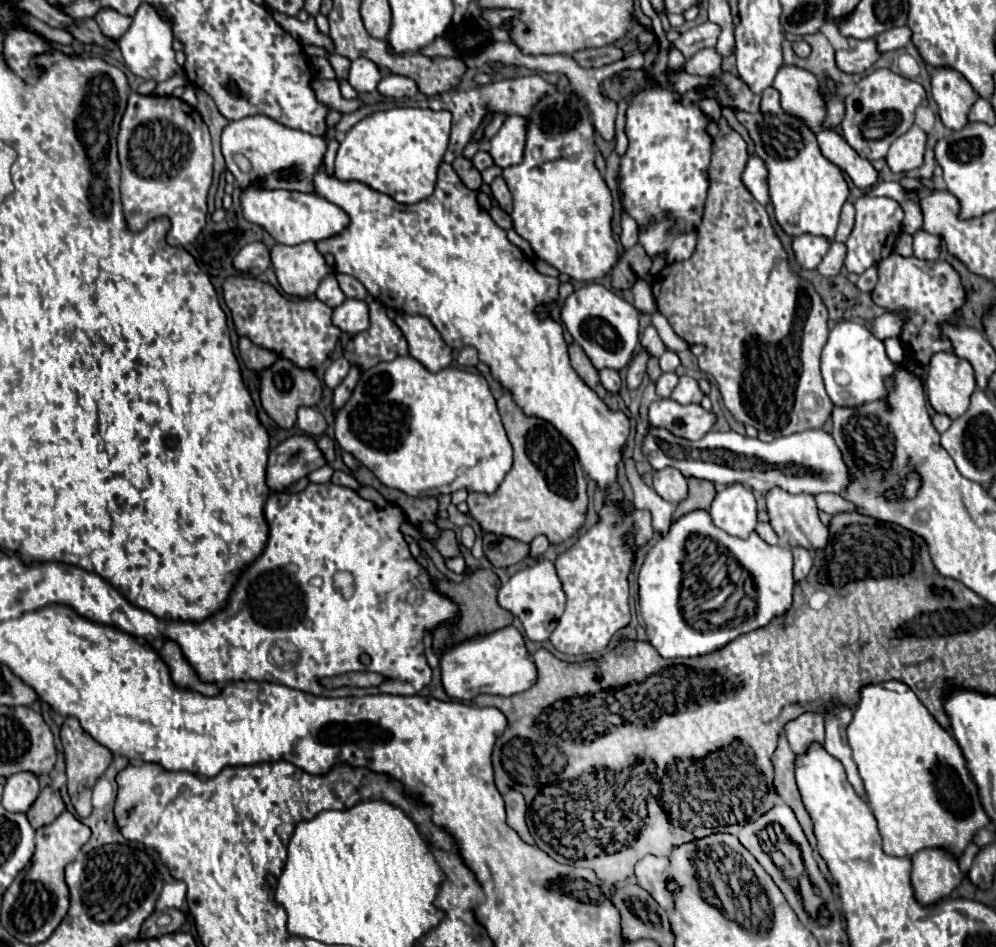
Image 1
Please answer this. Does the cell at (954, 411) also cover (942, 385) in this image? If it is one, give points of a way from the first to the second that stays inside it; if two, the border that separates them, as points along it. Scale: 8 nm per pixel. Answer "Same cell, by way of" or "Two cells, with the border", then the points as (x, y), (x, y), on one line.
Same cell, by way of (945, 400)

